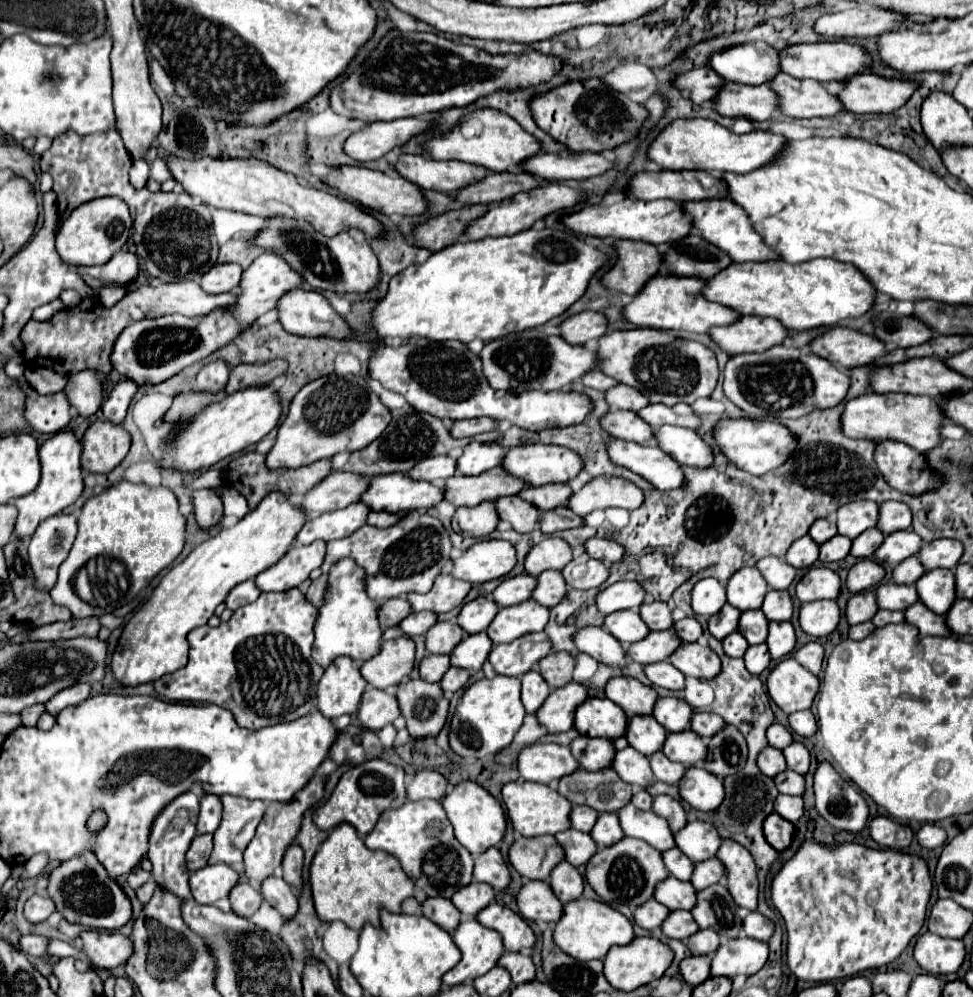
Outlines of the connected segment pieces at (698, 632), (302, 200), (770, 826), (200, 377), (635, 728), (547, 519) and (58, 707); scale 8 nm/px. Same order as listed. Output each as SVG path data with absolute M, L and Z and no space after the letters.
M685 617L681 621L675 621L675 631L685 643L695 643L703 635L703 627L693 617Z
M169 157L167 163L169 163L169 169L171 169L175 181L181 183L181 187L189 195L199 197L205 205L211 205L217 209L247 213L247 215L259 217L261 221L267 219L264 217L277 217L277 215L291 217L291 219L303 219L317 233L321 233L325 237L335 237L337 233L349 231L349 229L357 229L371 239L375 239L383 233L383 225L371 213L367 213L361 205L341 199L341 197L331 195L321 189L305 187L295 179L295 175L279 171L265 161L257 161L257 159L195 159L195 161L187 161L187 159Z
M773 813L771 817L767 817L765 821L765 837L769 841L769 845L777 851L785 851L795 835L795 825L785 821L783 817L779 817L777 813Z
M215 359L215 361L207 361L201 371L197 373L197 385L195 389L199 391L211 391L217 393L225 387L227 377L229 377L229 365L225 365L225 361Z
M633 717L627 725L625 737L633 749L651 757L653 753L661 751L667 731L657 723L655 717Z
M557 507L551 511L541 513L541 521L539 521L539 529L547 535L563 531L563 529L573 529L573 527L583 527L585 519L575 515L569 507Z
M77 683L77 685L73 685L73 687L69 687L69 689L63 689L63 691L59 691L51 701L45 703L45 705L47 705L47 711L49 711L51 715L57 715L57 713L61 713L65 707L77 705L77 703L85 701L85 699L89 697L89 693L91 693L91 685L87 685L87 683Z

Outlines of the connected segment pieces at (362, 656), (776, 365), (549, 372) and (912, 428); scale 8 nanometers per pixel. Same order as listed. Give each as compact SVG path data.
M353 559L337 561L329 571L325 603L319 607L319 615L313 627L313 659L319 665L329 667L329 663L341 655L347 655L353 661L363 663L371 659L375 653L379 653L383 641L383 629L377 621L379 607L381 603L365 593L365 569L357 567Z
M777 345L765 353L735 355L725 365L725 395L753 419L793 419L815 409L839 405L849 391L849 375L819 355L803 355L797 347Z
M535 329L511 333L507 337L485 343L481 359L483 359L483 373L489 379L491 387L513 391L567 389L575 379L597 369L597 353L589 351L585 345L571 345L557 331L535 333Z
M865 393L847 403L841 417L843 433L851 439L871 439L871 441L901 441L921 453L935 449L941 443L941 425L947 421L939 403L927 395L909 393Z

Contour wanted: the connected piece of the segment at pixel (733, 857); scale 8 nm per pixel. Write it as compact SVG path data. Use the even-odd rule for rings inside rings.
M723 841L721 849L717 851L717 859L721 859L727 869L727 889L733 895L735 903L749 911L755 911L759 881L751 853L747 853L747 849L735 841Z

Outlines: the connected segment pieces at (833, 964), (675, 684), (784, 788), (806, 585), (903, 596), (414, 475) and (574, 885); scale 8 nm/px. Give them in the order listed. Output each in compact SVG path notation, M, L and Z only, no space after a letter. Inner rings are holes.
M813 839L789 859L783 869L773 877L771 899L775 909L783 915L789 941L787 941L787 965L791 973L803 981L833 981L845 979L865 969L877 969L895 961L909 941L921 931L927 915L927 905L931 899L931 877L927 863L917 855L907 855L901 851L877 851L865 845L843 843L837 849L823 847ZM871 891L879 893L879 899L871 905L867 895Z
M661 661L661 663L651 663L645 667L645 675L649 677L649 681L657 687L663 689L671 689L671 691L679 691L685 687L685 675L675 669L669 661Z
M791 769L777 775L775 777L775 785L779 789L779 793L785 795L803 795L805 793L805 779L799 773L793 773Z
M811 567L797 583L797 597L801 603L837 599L839 593L841 593L841 579L833 569L827 567Z
M885 583L877 587L877 605L879 609L889 611L905 611L909 605L919 601L919 595L915 591L915 585L897 585L897 583Z
M437 455L429 457L425 461L419 461L411 471L409 477L417 481L429 481L429 483L443 483L445 479L453 477L457 469L457 461L453 457Z
M561 861L553 873L551 873L551 889L553 893L559 897L559 901L565 905L569 901L575 901L581 897L583 893L583 877L579 875L579 871L569 865L567 861Z

